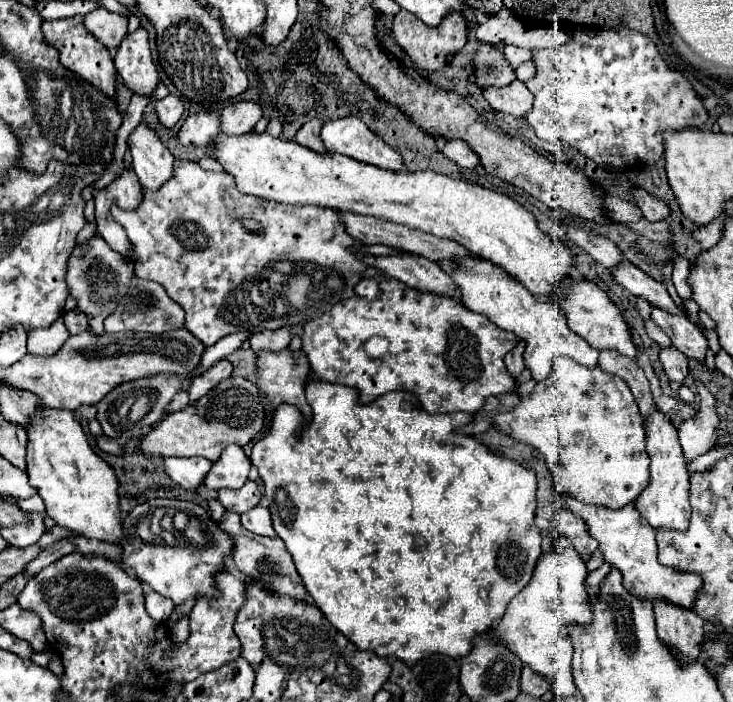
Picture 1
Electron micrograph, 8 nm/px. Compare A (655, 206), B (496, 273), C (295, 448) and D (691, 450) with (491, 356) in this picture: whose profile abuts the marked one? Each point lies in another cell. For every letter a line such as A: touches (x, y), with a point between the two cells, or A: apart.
A: apart
B: touches (490, 320)
C: touches (389, 392)
D: apart

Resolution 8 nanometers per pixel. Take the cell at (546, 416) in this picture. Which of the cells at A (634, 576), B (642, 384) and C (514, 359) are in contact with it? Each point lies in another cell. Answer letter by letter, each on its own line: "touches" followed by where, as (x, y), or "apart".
A: touches (594, 503)
B: touches (627, 385)
C: apart

